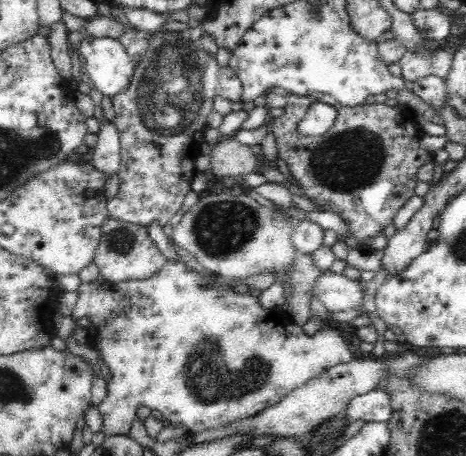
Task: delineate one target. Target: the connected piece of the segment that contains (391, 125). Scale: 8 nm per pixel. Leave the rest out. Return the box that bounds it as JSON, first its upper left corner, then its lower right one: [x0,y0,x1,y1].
[274,95,434,249]

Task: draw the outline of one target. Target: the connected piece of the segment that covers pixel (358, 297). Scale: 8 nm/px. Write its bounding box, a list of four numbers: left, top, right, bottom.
[311,271,364,312]

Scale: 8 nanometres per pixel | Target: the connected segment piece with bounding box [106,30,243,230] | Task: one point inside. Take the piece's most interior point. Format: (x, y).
(161, 116)

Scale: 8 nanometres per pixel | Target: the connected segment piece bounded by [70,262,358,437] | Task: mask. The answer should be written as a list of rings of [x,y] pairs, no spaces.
[[[165,262],[164,266],[155,275],[146,280],[127,280],[119,283],[110,283],[103,280],[104,284],[102,286],[100,286],[100,280],[102,278],[98,278],[98,281],[90,284],[82,283],[77,291],[77,303],[70,317],[73,320],[80,319],[82,316],[90,318],[89,334],[87,336],[88,343],[95,348],[100,348],[102,358],[108,363],[108,368],[110,368],[112,373],[112,379],[107,382],[107,397],[102,404],[96,406],[103,420],[101,432],[106,437],[128,435],[130,428],[132,428],[132,422],[136,420],[136,411],[141,406],[146,406],[146,409],[150,409],[152,414],[158,415],[165,420],[165,424],[182,425],[186,428],[186,434],[223,429],[242,419],[259,415],[262,411],[278,404],[295,388],[302,387],[309,380],[324,376],[326,372],[330,372],[332,368],[340,366],[340,364],[344,365],[348,364],[347,362],[352,362],[358,356],[358,354],[350,351],[348,342],[344,340],[344,337],[340,335],[336,328],[322,326],[313,335],[307,335],[302,327],[290,320],[286,313],[260,307],[258,299],[247,293],[236,294],[236,292],[226,288],[226,286],[212,288],[210,282],[204,281],[204,277],[198,275],[194,270],[188,270],[183,262],[177,264]]]

